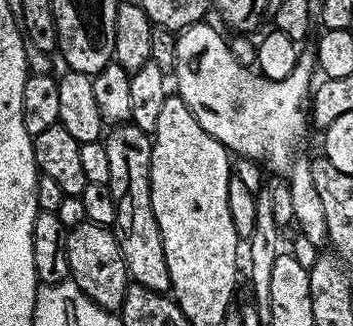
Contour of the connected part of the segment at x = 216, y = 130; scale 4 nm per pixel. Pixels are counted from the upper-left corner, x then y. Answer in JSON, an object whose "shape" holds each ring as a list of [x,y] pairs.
{"shape":[[[203,20],[187,30],[177,31],[172,65],[172,82],[178,85],[177,97],[188,104],[200,128],[204,128],[204,132],[211,134],[227,151],[252,158],[267,167],[270,165],[278,176],[290,170],[288,181],[294,209],[293,225],[297,233],[308,236],[312,244],[321,247],[327,241],[324,204],[320,204],[316,184],[312,184],[309,161],[304,157],[294,162],[298,137],[308,126],[307,102],[312,92],[310,73],[315,73],[315,59],[311,55],[309,58],[306,52],[299,53],[298,63],[292,72],[288,72],[284,80],[270,82],[249,65],[243,64],[230,50],[229,41],[225,37],[222,39],[221,32],[208,23]]]}

